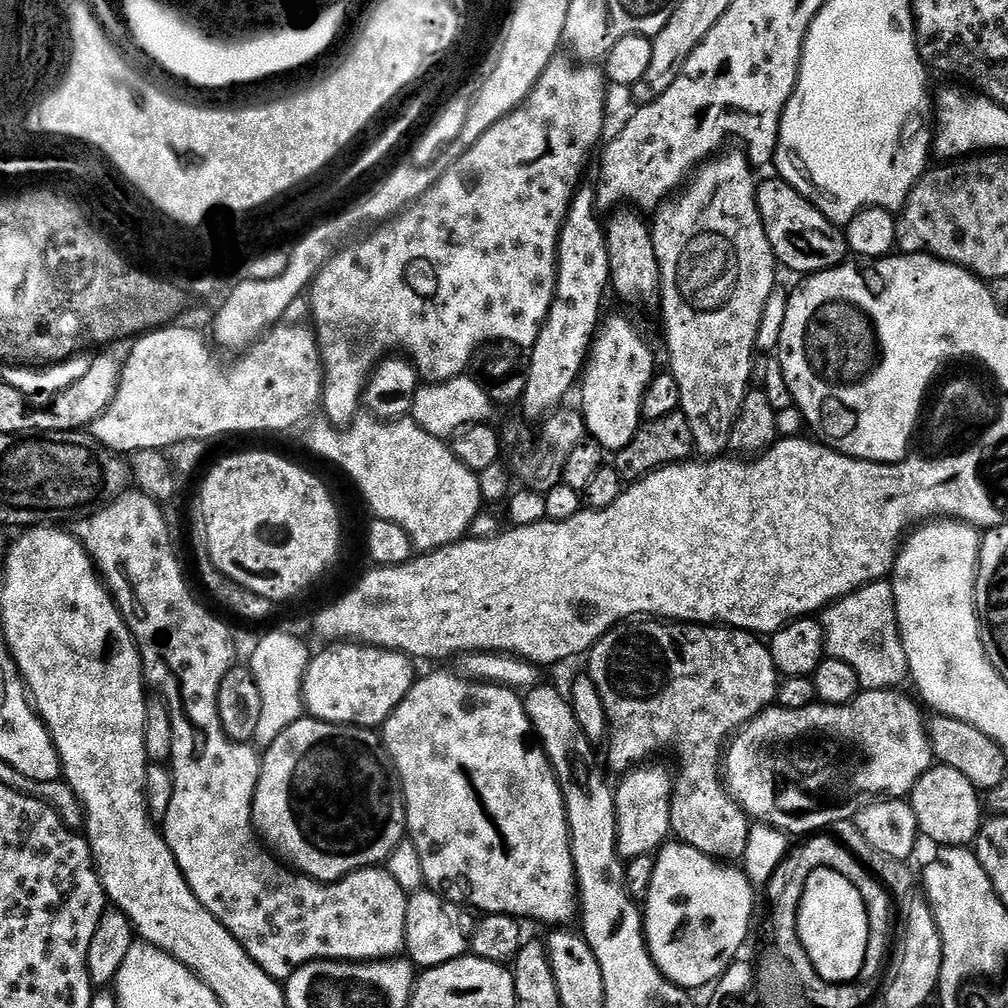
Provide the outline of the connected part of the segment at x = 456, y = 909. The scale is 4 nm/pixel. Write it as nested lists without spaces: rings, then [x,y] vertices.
[[[428,888],[415,891],[408,899],[406,916],[405,949],[409,959],[420,968],[435,968],[448,961],[456,960],[471,949],[472,934],[475,928],[475,917],[467,913],[461,905],[445,900],[444,897]]]

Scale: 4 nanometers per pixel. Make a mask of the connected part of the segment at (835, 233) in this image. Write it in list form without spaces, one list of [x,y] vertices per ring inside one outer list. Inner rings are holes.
[[[761,179],[756,186],[756,205],[762,218],[762,226],[766,230],[766,238],[770,238],[770,246],[783,267],[785,264],[792,272],[811,274],[838,268],[849,259],[845,229],[830,222],[830,218],[826,218],[822,210],[814,207],[785,180]]]

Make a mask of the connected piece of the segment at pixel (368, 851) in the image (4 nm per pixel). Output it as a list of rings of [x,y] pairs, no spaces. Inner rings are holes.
[[[297,720],[263,753],[252,822],[261,841],[285,865],[322,884],[334,884],[360,868],[383,865],[406,836],[404,793],[383,739],[370,728]]]

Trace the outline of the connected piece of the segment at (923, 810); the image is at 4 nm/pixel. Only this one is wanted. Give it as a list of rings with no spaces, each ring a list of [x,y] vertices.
[[[933,766],[913,786],[910,803],[916,821],[920,823],[920,831],[925,837],[929,836],[936,846],[968,846],[980,833],[982,815],[982,796],[978,789],[971,784],[965,774],[945,766]]]

